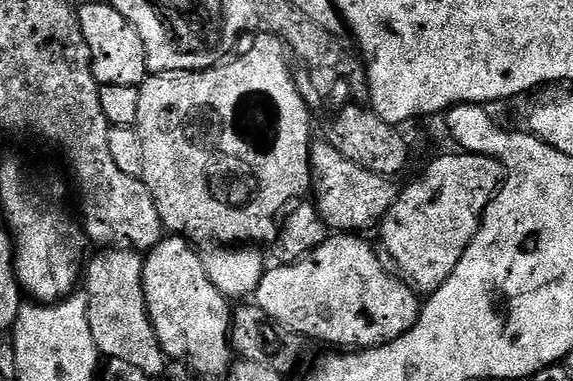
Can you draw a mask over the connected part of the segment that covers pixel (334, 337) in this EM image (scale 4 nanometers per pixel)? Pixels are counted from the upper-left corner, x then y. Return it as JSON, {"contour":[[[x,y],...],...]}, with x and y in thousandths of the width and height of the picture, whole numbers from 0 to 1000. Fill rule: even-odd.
{"contour":[[[576,614],[558,646],[551,646],[551,656],[515,693],[466,701],[450,756],[440,769],[442,795],[487,864],[501,861],[520,882],[557,892],[562,903],[585,903],[590,911],[585,916],[590,919],[660,913],[665,903],[698,887],[707,871],[716,871],[729,843],[731,780],[693,722],[679,724],[674,717],[674,703],[667,696],[668,675],[660,675],[651,646],[632,627],[639,625],[625,614]]]}

